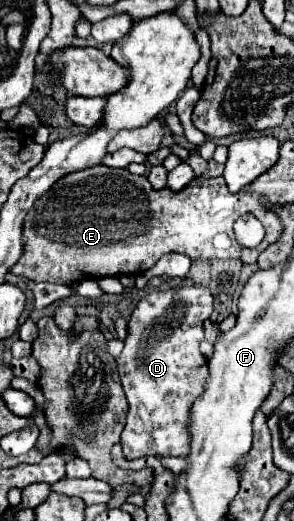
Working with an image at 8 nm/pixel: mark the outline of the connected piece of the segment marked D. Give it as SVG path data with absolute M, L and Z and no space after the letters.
M202 284L170 288L166 292L144 296L128 320L128 336L124 340L124 350L118 356L118 374L128 398L128 420L120 438L124 458L136 460L142 456L186 456L186 416L190 414L190 404L202 392L202 380L208 372L200 368L206 366L206 358L200 354L200 342L204 340L204 320L214 310L214 298L210 290Z

